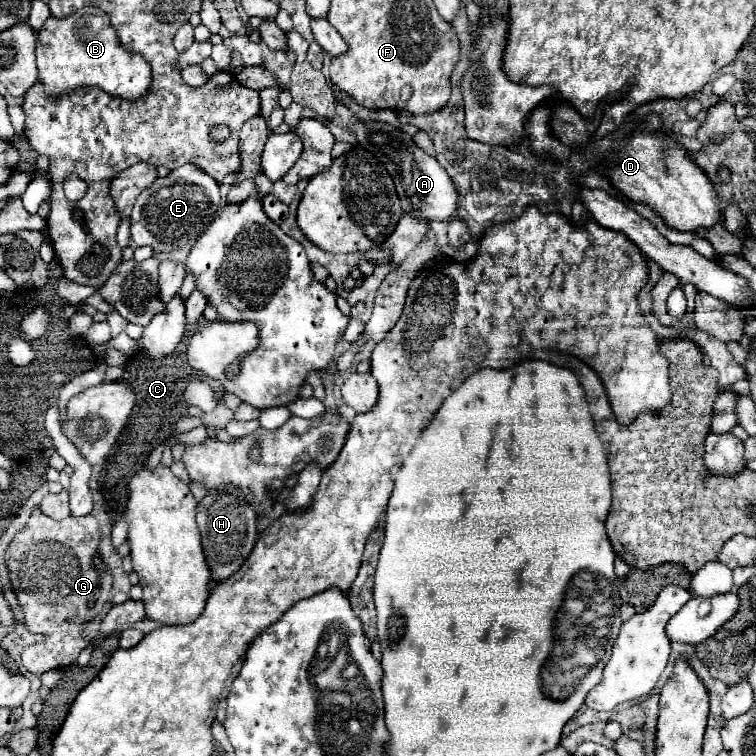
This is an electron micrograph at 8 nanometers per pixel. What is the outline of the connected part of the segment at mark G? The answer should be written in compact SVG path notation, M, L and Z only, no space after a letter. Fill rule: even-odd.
M35 510L29 518L29 524L15 536L7 550L7 570L11 578L11 586L23 606L20 620L24 620L25 628L32 634L45 634L45 642L27 646L23 650L23 664L33 674L43 674L49 670L61 670L71 662L77 662L77 656L89 646L89 640L81 638L83 626L99 616L103 606L109 602L109 592L113 584L113 576L107 568L95 568L93 558L99 556L101 530L95 516L75 518L69 516L65 520L51 520L41 510Z

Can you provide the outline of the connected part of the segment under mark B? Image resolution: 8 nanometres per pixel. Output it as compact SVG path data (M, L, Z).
M93 6L81 8L67 18L49 16L37 32L37 66L45 90L53 96L81 86L99 86L111 96L137 100L151 86L151 66L139 54L127 52L109 22L109 16Z

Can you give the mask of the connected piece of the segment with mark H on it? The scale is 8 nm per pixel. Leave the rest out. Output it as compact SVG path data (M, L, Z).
M223 484L219 488L207 490L205 498L197 506L197 524L213 578L225 580L235 574L251 554L257 540L257 516L251 504L245 500L243 492L239 492L239 488L235 488L233 484Z

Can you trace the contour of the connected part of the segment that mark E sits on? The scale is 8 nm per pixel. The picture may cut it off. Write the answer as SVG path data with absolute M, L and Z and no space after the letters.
M185 164L181 168L175 168L169 176L157 178L155 184L147 190L143 190L135 202L133 214L131 214L131 240L135 246L151 246L155 252L171 252L175 248L185 246L189 240L195 240L205 232L205 228L215 220L219 212L219 184L201 172L193 164Z

